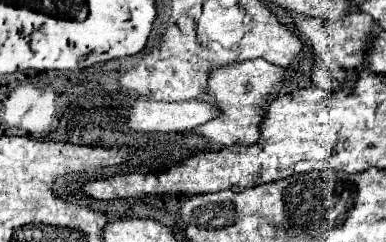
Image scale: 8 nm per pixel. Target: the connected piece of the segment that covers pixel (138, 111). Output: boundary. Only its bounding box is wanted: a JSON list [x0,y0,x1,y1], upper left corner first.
[128,98,218,132]

